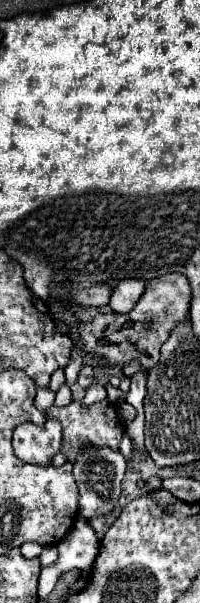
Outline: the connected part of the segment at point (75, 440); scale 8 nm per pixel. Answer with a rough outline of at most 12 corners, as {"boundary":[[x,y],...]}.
{"boundary":[[110,400],[50,406],[70,448],[118,450],[124,424]]}

